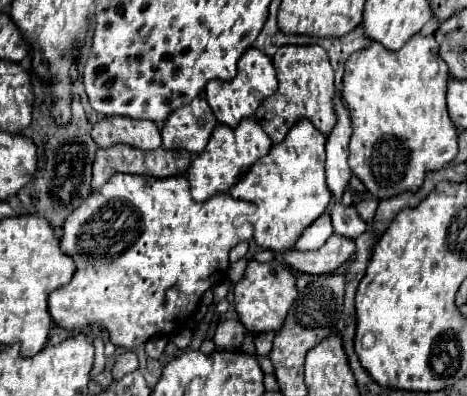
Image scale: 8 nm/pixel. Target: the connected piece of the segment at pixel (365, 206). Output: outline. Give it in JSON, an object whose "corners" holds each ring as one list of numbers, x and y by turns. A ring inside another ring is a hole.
{"corners":[[365,198,365,200,361,200,361,202,357,204,359,216,361,216,363,220,371,222,373,216,375,216,375,210,377,210,377,206,379,206,379,202,381,202,379,198]]}

